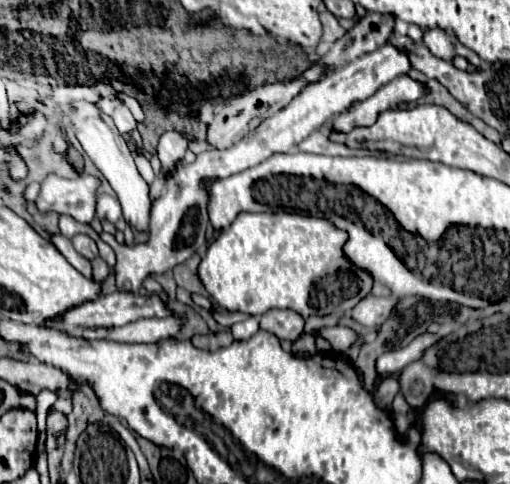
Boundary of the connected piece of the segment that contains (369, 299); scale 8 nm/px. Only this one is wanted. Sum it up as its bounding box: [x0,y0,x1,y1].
[351,294,395,328]

